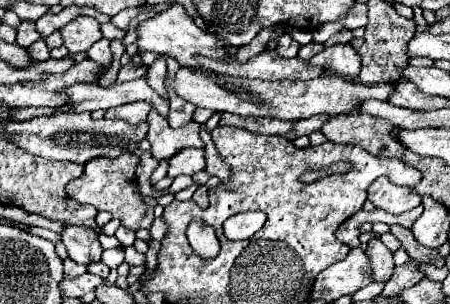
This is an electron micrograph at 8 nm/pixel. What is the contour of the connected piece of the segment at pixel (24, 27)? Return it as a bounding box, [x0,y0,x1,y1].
[16,21,40,48]

